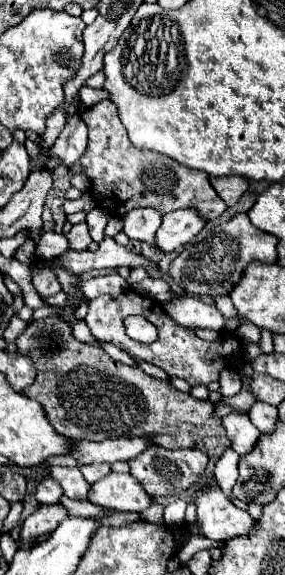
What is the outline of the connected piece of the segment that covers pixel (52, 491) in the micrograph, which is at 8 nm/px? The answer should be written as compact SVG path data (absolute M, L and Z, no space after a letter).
M45 479L37 485L37 491L35 491L35 497L41 505L51 505L51 503L57 503L61 499L63 491L61 491L61 485L55 481L55 479Z

